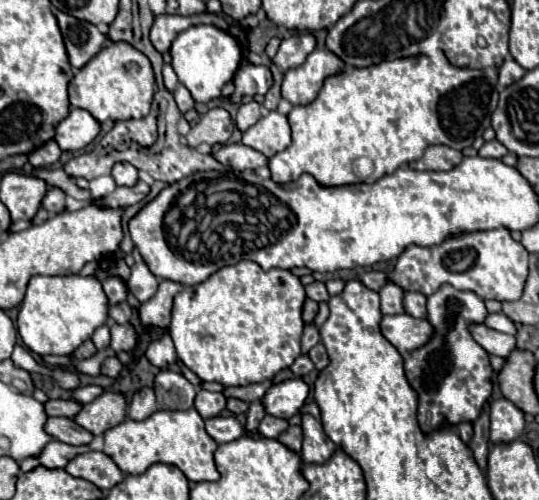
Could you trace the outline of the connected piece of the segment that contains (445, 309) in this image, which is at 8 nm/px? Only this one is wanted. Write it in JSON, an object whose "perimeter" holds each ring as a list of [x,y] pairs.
{"perimeter":[[[442,285],[428,297],[428,321],[434,327],[430,341],[408,353],[404,359],[404,373],[410,387],[418,395],[418,423],[428,435],[442,429],[442,425],[456,427],[460,423],[474,423],[492,397],[494,369],[488,353],[472,339],[470,327],[484,323],[488,311],[484,301],[470,293],[458,291],[452,285]]]}

